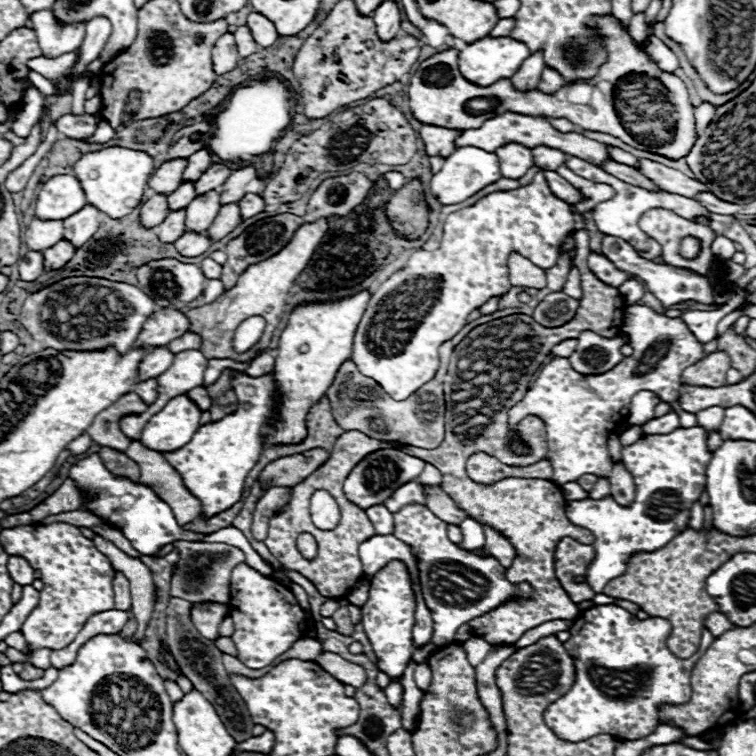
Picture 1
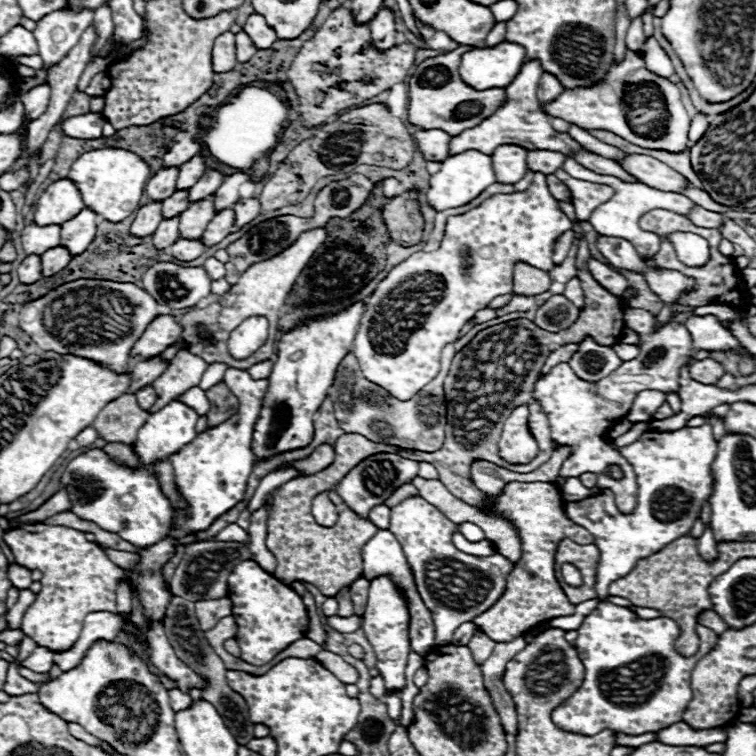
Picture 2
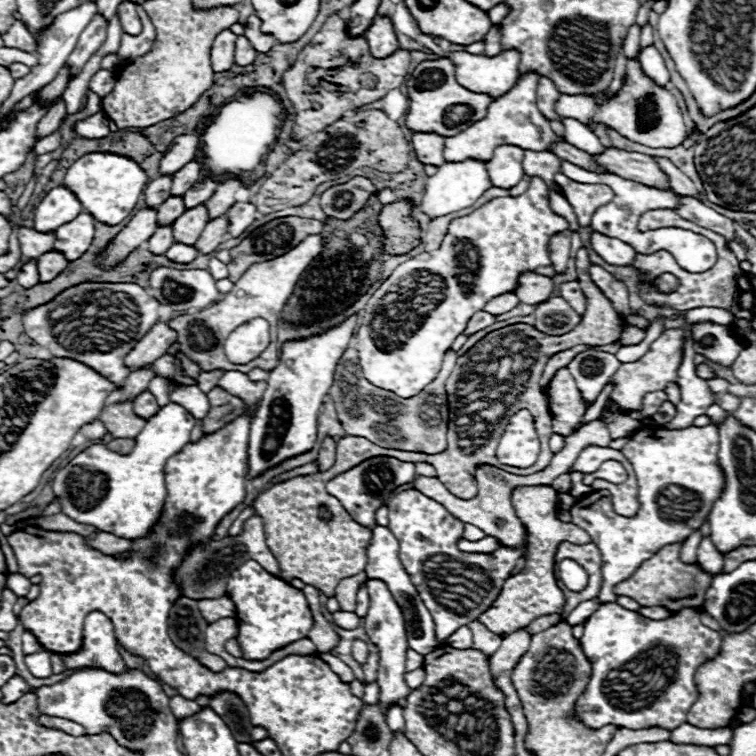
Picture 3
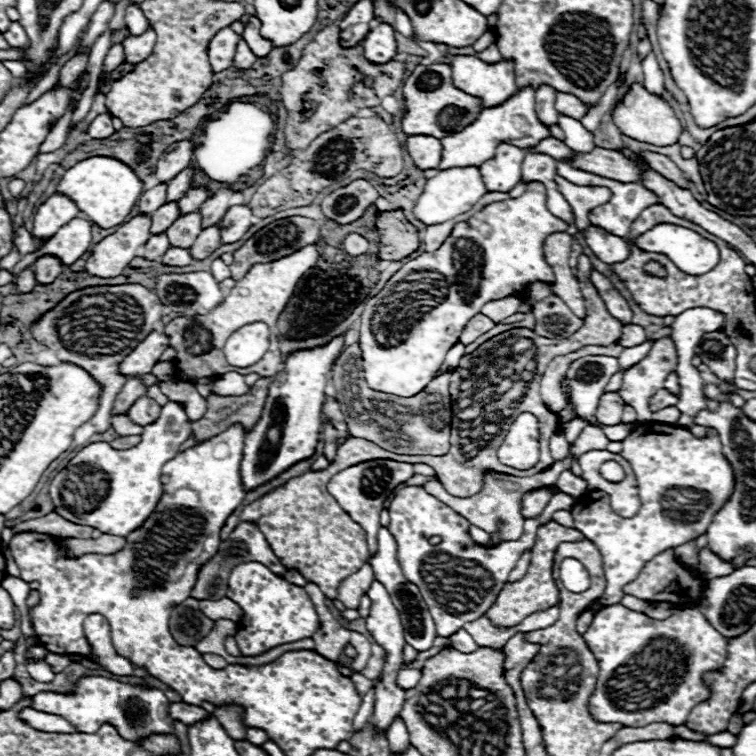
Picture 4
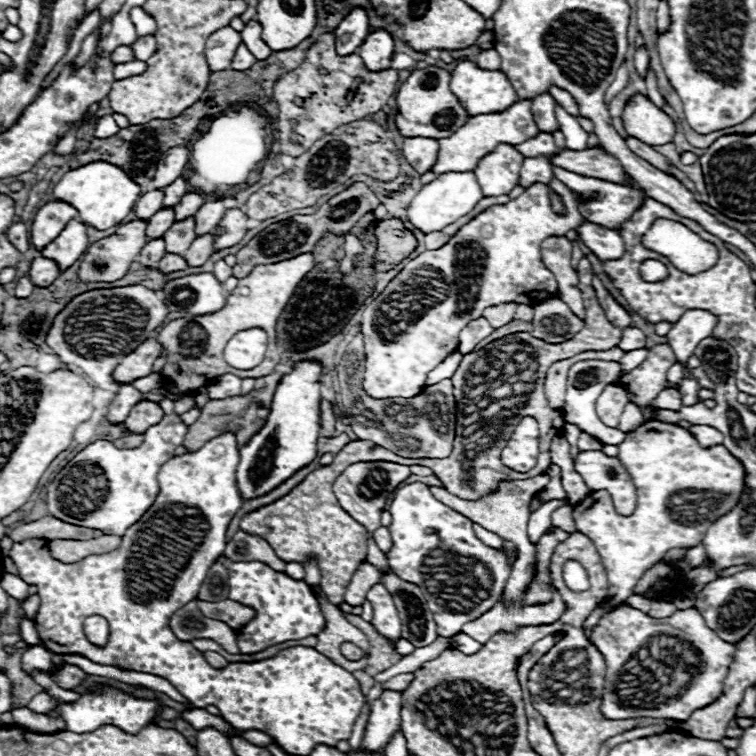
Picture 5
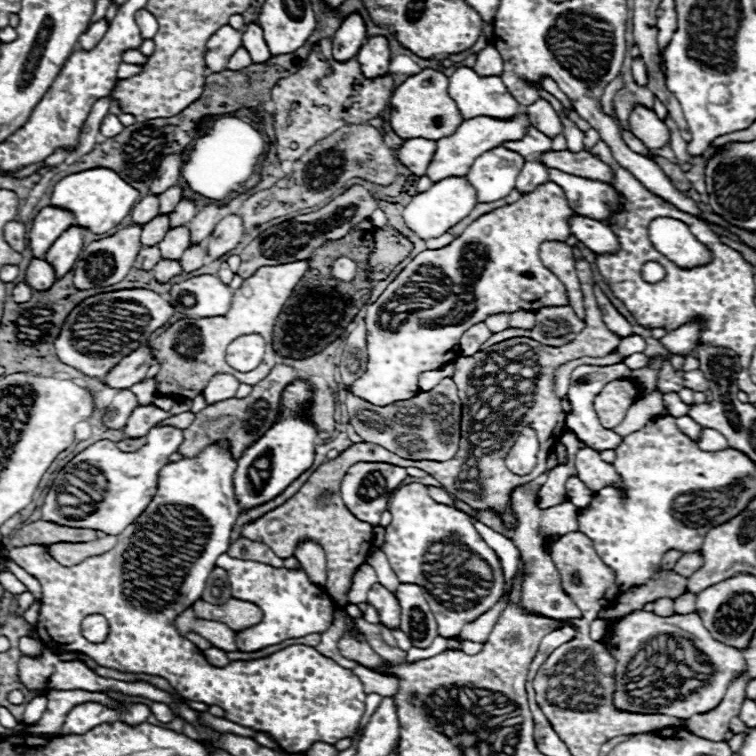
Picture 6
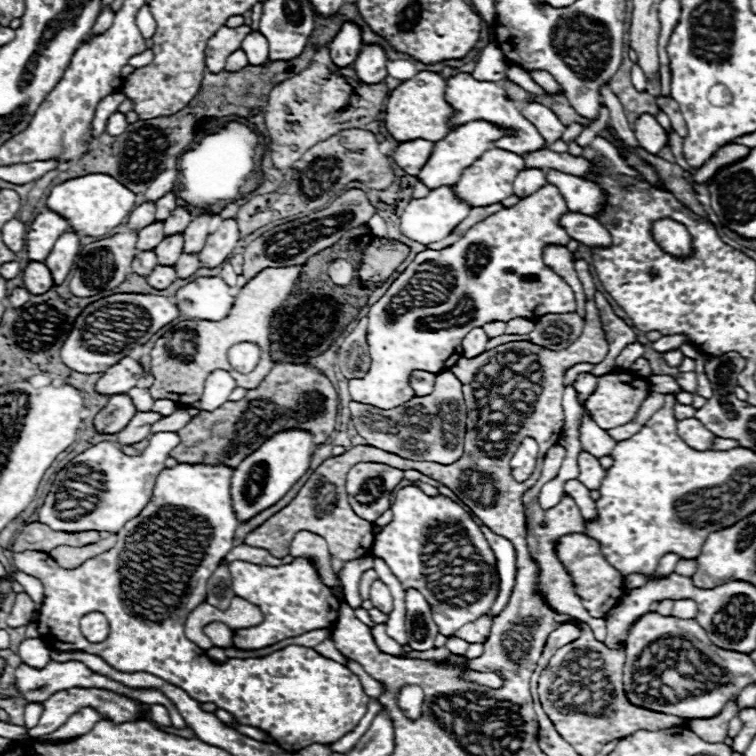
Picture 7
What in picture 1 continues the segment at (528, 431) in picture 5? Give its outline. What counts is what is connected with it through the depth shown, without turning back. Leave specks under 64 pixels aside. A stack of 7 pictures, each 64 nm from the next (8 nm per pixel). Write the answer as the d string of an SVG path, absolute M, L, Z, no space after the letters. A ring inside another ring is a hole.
M626 306L622 332L628 334L634 352L626 356L616 368L600 376L584 376L570 366L568 358L552 358L542 366L536 380L528 388L524 400L509 410L508 425L511 429L509 448L518 455L525 454L523 443L514 438L515 426L526 416L534 414L544 422L548 454L546 460L552 462L552 482L562 486L566 482L576 482L582 474L608 476L612 496L618 504L632 504L634 482L632 476L622 468L622 464L612 464L608 454L608 436L624 424L628 418L632 396L650 390L662 402L678 400L678 378L684 368L696 364L704 358L704 346L688 330L682 318L668 318L654 312L648 306Z

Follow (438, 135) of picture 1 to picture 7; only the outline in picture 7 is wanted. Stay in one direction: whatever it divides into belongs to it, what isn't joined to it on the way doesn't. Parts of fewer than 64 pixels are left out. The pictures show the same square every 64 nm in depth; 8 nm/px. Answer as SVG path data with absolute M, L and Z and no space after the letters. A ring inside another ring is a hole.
M408 140L394 150L392 160L410 176L418 176L428 156L432 154L432 148L434 148L434 142L430 140Z

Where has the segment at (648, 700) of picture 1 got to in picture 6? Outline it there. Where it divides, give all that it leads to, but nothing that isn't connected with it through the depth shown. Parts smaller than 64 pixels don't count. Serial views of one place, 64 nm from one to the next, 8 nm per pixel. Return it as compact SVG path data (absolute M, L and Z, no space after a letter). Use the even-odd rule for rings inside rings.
M644 610L630 612L614 622L600 642L616 658L616 690L612 702L624 712L666 714L682 720L708 712L720 704L730 680L746 666L740 650L714 640L696 612L666 618ZM702 670L706 676L696 680L696 672Z

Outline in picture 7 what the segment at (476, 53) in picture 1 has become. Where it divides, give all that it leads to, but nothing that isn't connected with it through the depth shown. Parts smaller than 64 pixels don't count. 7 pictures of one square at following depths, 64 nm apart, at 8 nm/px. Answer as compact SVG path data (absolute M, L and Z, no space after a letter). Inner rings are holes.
M458 72L456 76L452 76L448 80L448 86L446 86L446 100L452 104L454 108L454 118L452 118L452 126L460 126L460 124L466 124L466 122L472 122L472 120L488 120L492 124L500 124L504 128L516 128L518 130L518 136L504 136L500 140L494 142L496 148L502 148L502 150L510 150L510 152L516 152L516 154L524 154L524 152L532 152L532 148L546 148L546 142L544 138L540 136L540 132L520 114L518 106L514 100L508 98L508 94L504 92L504 88L498 84L498 82L486 82L486 80L476 80L472 74L468 72Z

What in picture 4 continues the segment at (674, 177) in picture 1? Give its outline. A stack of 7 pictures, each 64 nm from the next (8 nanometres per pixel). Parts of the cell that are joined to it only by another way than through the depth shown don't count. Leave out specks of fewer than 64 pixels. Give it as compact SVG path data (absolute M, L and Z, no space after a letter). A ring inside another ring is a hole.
M594 148L588 154L576 154L574 160L570 160L572 166L594 172L598 176L622 180L622 182L640 182L640 164L634 164L630 158L626 158L620 150L606 150L606 148Z

